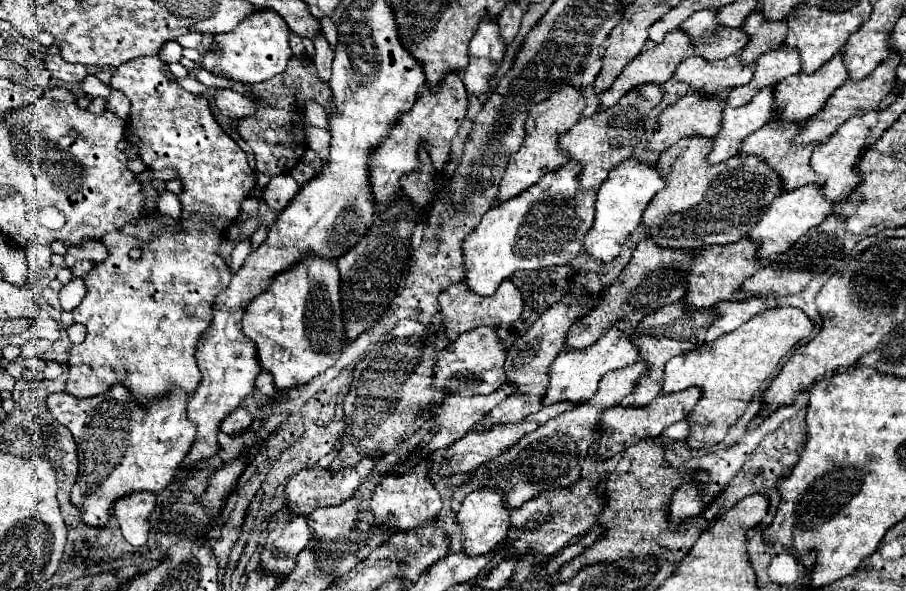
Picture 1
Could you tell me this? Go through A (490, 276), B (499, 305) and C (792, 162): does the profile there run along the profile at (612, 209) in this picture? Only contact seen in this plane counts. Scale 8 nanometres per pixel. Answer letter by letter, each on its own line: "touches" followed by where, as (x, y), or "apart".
A: touches (592, 224)
B: apart
C: apart

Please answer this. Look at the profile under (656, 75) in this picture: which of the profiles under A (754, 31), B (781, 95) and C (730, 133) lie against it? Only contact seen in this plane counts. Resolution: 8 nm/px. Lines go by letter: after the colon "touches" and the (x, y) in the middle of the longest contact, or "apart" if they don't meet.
A: apart
B: apart
C: apart

